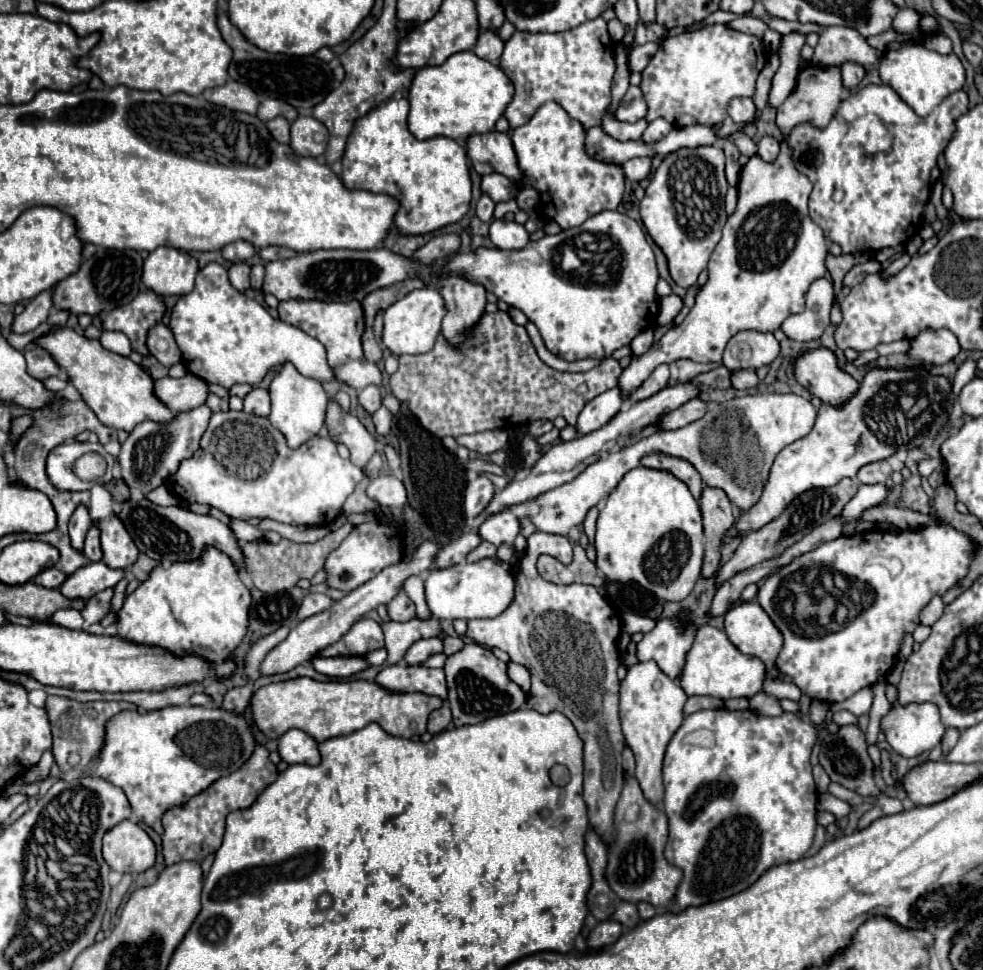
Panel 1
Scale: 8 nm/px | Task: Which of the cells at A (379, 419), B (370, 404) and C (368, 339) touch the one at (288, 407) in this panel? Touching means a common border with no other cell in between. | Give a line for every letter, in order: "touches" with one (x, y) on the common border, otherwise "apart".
A: apart
B: apart
C: apart

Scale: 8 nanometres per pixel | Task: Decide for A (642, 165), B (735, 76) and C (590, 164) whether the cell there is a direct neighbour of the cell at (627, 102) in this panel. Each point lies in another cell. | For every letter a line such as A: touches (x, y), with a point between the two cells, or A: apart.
A: apart
B: touches (644, 101)
C: apart

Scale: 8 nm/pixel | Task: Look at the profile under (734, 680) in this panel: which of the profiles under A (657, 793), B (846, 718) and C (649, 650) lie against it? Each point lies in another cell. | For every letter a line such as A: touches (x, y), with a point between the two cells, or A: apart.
A: touches (682, 688)
B: apart
C: touches (687, 653)

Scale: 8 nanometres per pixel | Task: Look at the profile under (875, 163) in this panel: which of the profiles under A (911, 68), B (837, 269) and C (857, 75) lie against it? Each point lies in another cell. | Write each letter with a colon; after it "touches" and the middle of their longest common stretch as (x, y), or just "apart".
A: touches (903, 100)
B: touches (858, 253)
C: touches (854, 89)

